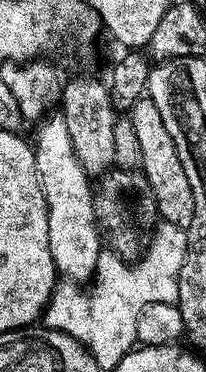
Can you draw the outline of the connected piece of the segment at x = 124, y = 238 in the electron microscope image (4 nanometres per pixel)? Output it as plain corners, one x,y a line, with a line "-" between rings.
113,168
95,183
92,204
96,213
96,224
100,228
103,241
125,260
136,260
145,253
148,233
158,222
156,197
143,173
137,170

